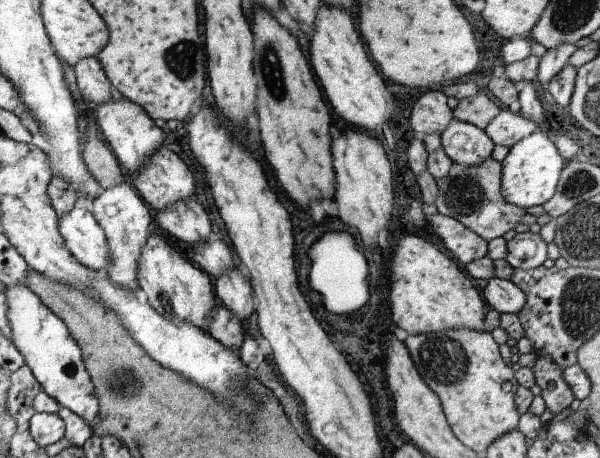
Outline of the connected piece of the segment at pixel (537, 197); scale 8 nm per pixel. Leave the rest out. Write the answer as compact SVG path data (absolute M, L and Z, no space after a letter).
M540 130L513 144L507 157L501 162L503 173L501 187L503 197L513 205L526 210L530 206L543 205L556 192L561 172L567 162L560 156L552 139Z

